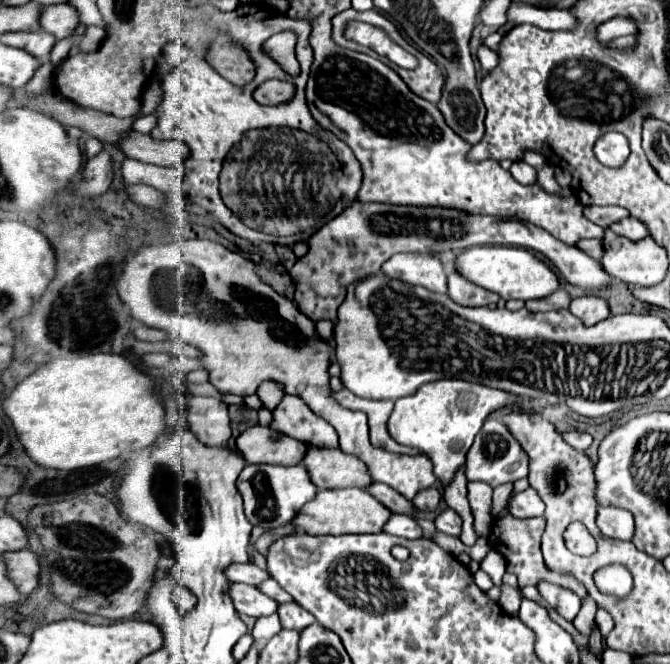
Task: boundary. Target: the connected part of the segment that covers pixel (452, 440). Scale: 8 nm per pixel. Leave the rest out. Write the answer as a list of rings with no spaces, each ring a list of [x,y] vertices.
[[[436,380],[430,384],[422,384],[422,388],[418,388],[416,394],[396,400],[396,406],[388,420],[388,432],[396,442],[420,448],[432,460],[434,474],[440,480],[440,484],[446,486],[454,478],[454,472],[464,464],[464,456],[472,446],[474,436],[482,428],[484,420],[494,410],[514,404],[518,412],[540,414],[544,410],[536,404],[526,406],[522,396],[488,388],[484,384],[470,384],[466,380]]]

